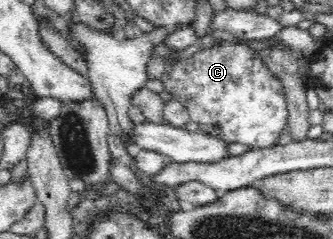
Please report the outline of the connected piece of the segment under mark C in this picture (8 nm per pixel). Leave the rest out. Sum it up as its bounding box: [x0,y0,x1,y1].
[147,39,288,150]

